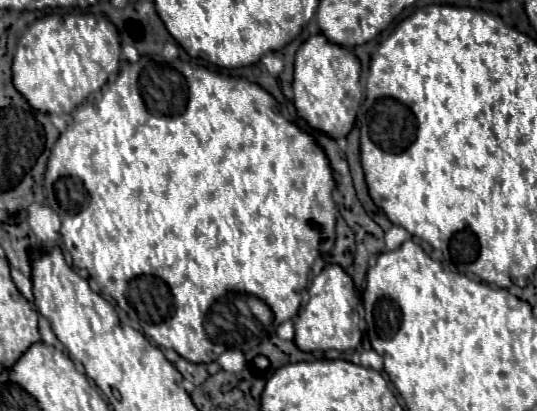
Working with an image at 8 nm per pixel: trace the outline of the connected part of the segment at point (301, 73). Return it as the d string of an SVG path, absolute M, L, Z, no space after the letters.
M315 34L305 44L301 44L295 56L293 104L309 128L323 132L333 140L345 138L351 132L363 96L359 72L359 60L349 50L327 42L323 34Z

